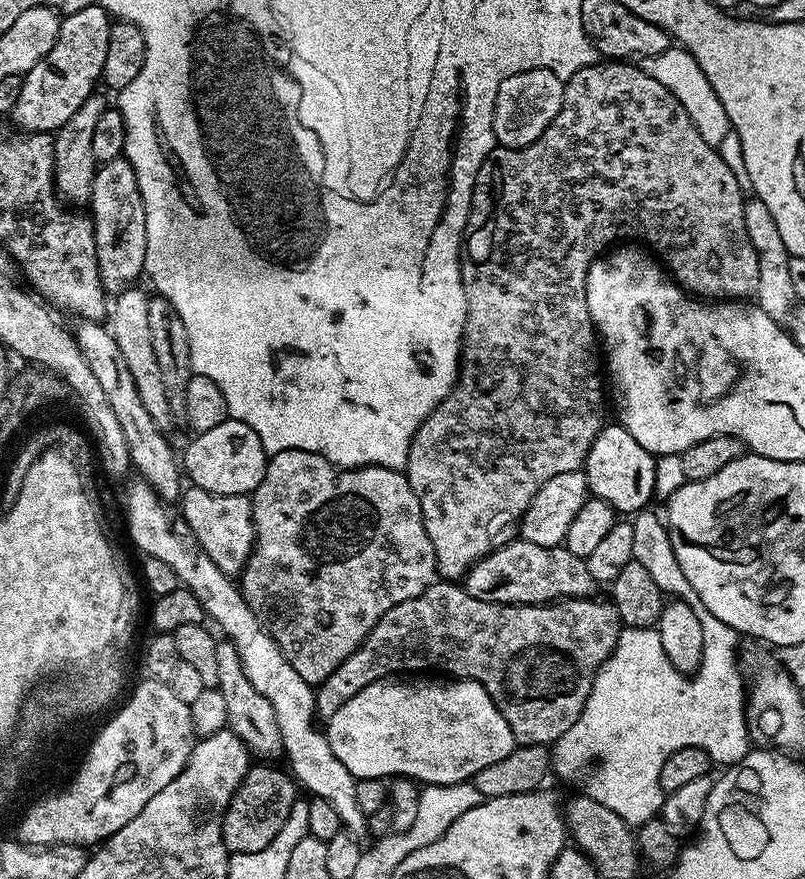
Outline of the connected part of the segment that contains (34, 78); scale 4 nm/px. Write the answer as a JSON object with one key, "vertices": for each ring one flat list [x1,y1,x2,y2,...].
{"vertices":[[96,2,77,12,67,13,61,19,54,50,23,75,22,94,18,94,18,106,14,106,10,114,11,123,21,133,55,134,74,118,78,106,94,95,104,75,106,46,110,42,112,26,108,11]]}

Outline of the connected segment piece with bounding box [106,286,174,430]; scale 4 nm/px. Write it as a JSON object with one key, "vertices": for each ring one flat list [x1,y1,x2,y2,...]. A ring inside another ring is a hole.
{"vertices":[[140,286,124,289,111,301,110,311,106,316,106,327,111,332,114,342,118,342,118,351,130,369,134,378,134,386,138,386,138,398,142,398,142,406,150,413,150,418,159,428,171,429,174,413,170,406,170,398,166,398,166,386,162,383,162,370,158,367,158,358,154,355,154,341,150,334,150,296]]}

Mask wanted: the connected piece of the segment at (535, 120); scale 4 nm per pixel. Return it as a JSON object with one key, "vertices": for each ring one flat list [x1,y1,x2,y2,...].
{"vertices":[[526,70,522,74,514,74,498,86,498,98,494,98,494,122,492,129,496,135,497,145,501,148,525,148,536,141,539,136,554,122,558,110,562,110,565,81,559,80,550,70]]}

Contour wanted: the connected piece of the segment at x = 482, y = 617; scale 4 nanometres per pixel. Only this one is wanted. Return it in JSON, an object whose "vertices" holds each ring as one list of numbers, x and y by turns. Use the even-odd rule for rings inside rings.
{"vertices":[[456,582,431,584,426,591,418,594,418,598,410,598,406,602,386,610,386,614,382,614,382,618,378,618,374,630,370,630,370,634,358,646,358,650,354,650,354,654,350,654,350,658,346,658,346,662,342,662,342,666,338,666,338,670,334,670,334,674,330,674,330,678,326,678,318,685,315,689,317,717,333,716,345,702,350,702,350,698,354,698,354,694,358,694,358,690,366,690,366,686,370,686,374,682,395,677,397,674,424,674,427,673,424,672,427,668,433,668,436,671,433,673,447,674,449,677,461,680,473,680,484,687,486,694,490,694,490,698,498,706,502,718,506,718,517,745,555,745,556,740,562,738,562,734,566,734,566,730,570,730,570,726,574,726,574,722,578,722,578,718,582,714,582,706,586,706,586,698,592,689,596,671,610,658,622,631,620,615,611,599,600,599,583,596,577,600,558,600,554,604,499,604,498,602,482,602,478,598,474,598]]}

